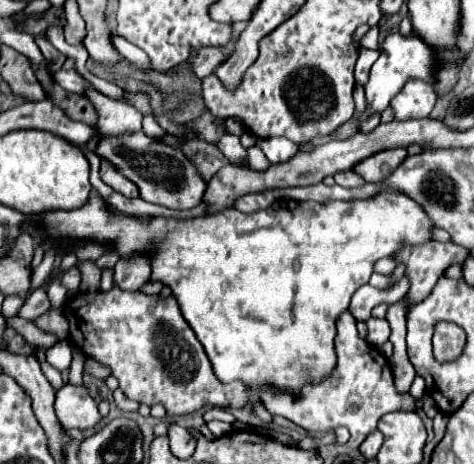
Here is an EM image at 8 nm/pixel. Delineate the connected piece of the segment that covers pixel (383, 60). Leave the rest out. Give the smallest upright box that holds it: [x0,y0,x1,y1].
[358,34,436,124]

